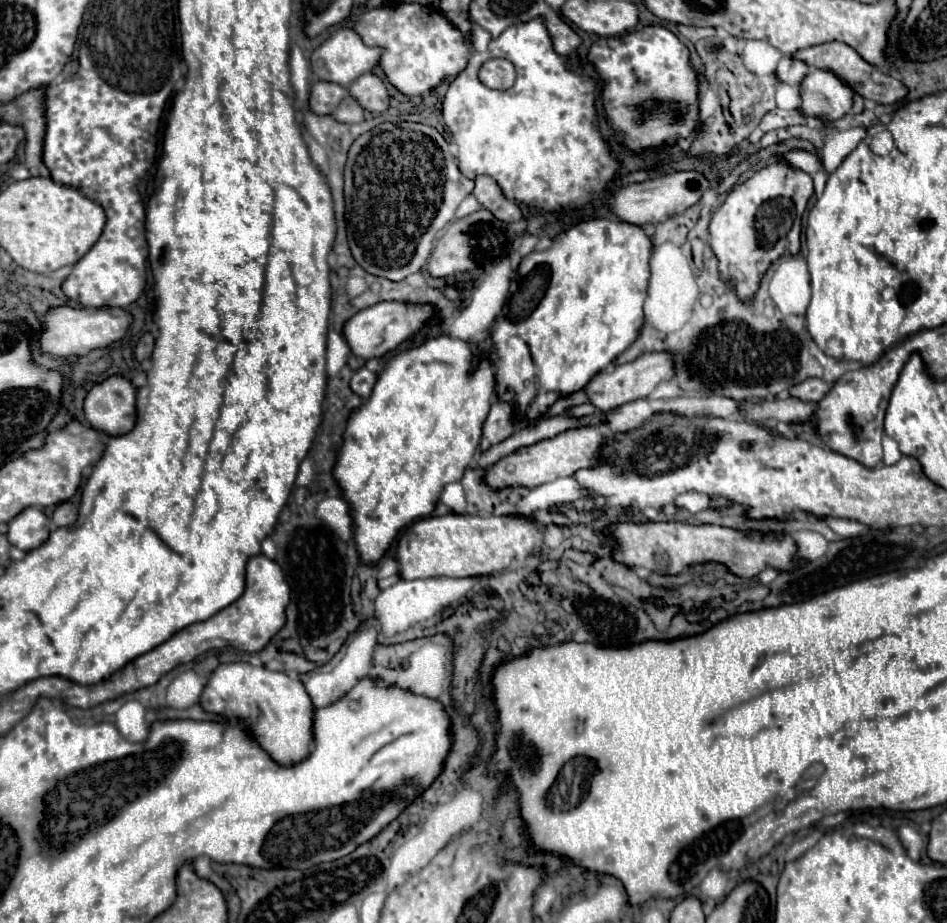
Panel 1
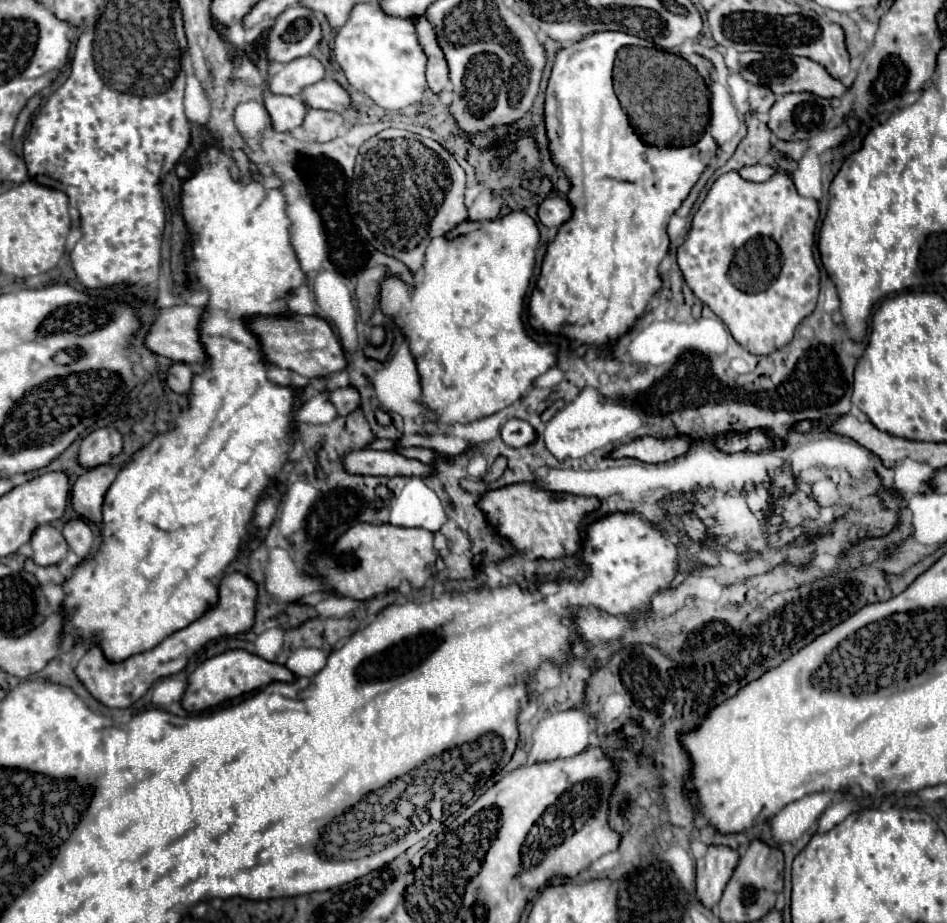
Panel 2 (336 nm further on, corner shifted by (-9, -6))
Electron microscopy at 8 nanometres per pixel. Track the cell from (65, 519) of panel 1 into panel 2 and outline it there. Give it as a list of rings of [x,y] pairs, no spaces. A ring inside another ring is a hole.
[[[74,518],[64,526],[64,538],[78,558],[88,558],[94,548],[94,534],[82,518]]]

